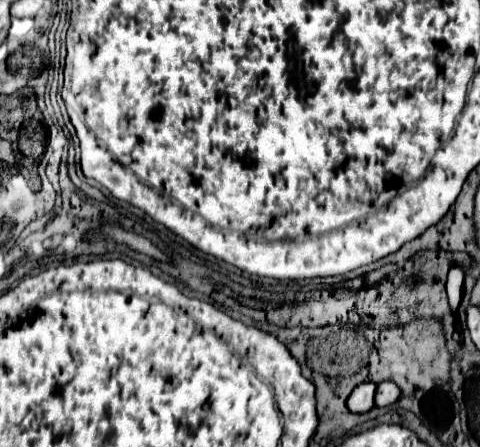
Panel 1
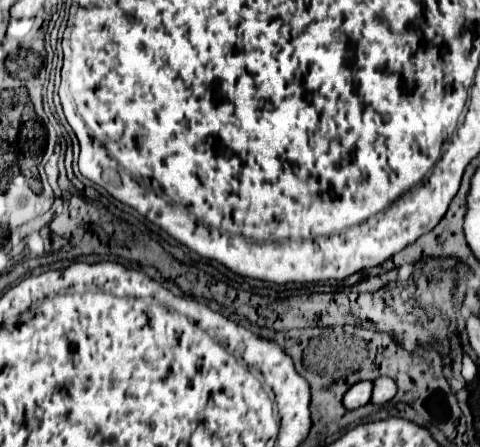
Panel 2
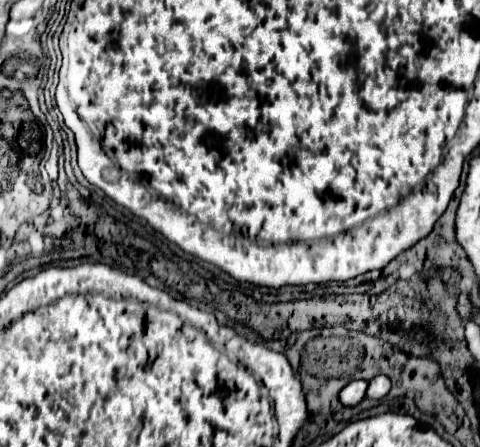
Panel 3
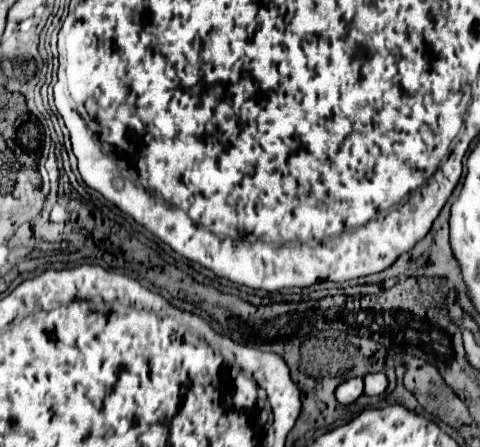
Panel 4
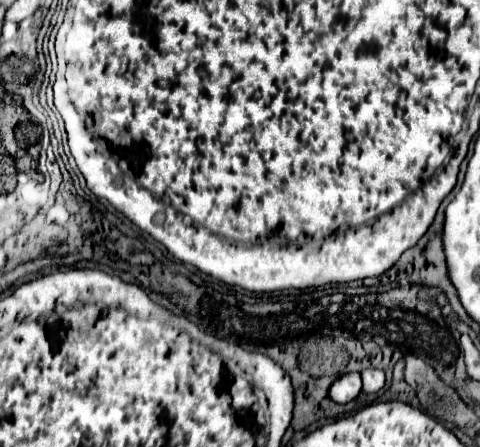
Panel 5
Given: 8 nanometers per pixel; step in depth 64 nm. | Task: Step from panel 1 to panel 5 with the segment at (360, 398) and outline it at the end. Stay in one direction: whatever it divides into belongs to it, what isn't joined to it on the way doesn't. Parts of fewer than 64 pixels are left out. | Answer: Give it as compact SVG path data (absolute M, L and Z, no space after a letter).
M350 372L340 376L330 388L328 388L328 396L330 400L338 402L338 404L346 404L350 400L354 400L362 390L362 382L360 382L360 374L358 372Z

